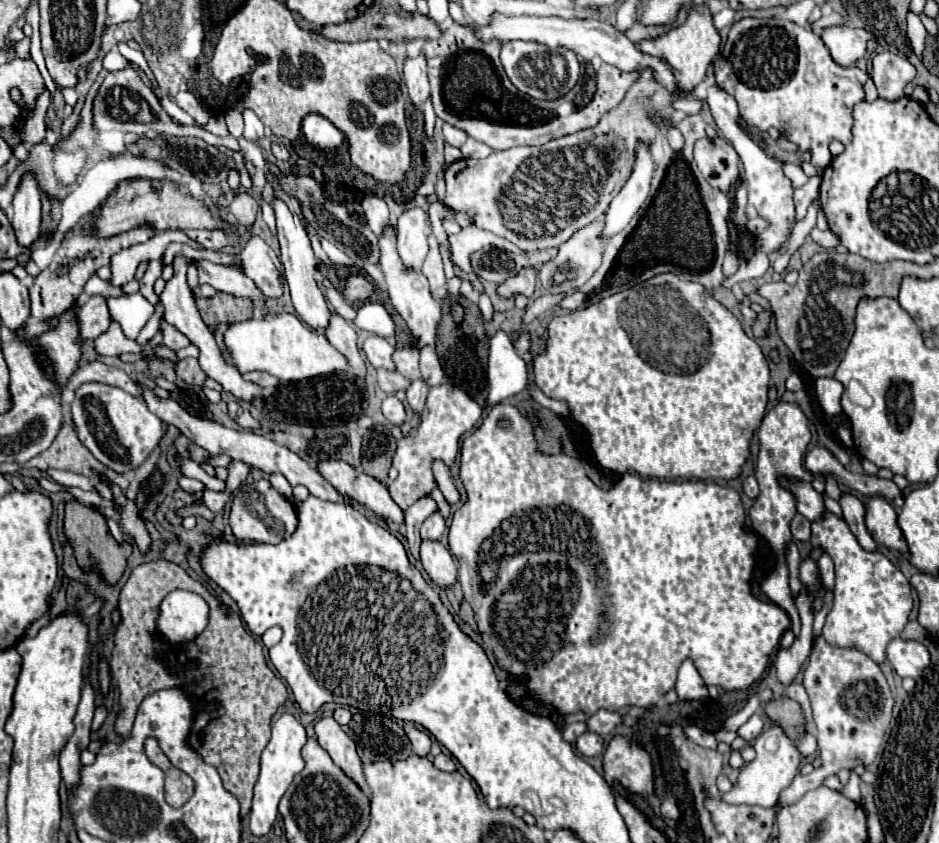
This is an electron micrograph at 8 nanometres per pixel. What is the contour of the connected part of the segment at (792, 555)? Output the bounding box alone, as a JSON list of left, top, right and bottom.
[787,543,801,597]

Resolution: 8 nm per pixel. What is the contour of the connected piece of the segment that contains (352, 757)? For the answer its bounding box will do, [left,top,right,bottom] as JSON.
[315,717,367,789]

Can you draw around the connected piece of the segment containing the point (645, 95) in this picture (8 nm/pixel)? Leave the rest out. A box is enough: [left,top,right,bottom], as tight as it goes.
[445,73,673,253]

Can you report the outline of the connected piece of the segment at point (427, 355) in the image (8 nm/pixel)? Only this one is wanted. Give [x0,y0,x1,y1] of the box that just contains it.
[419,345,443,387]

